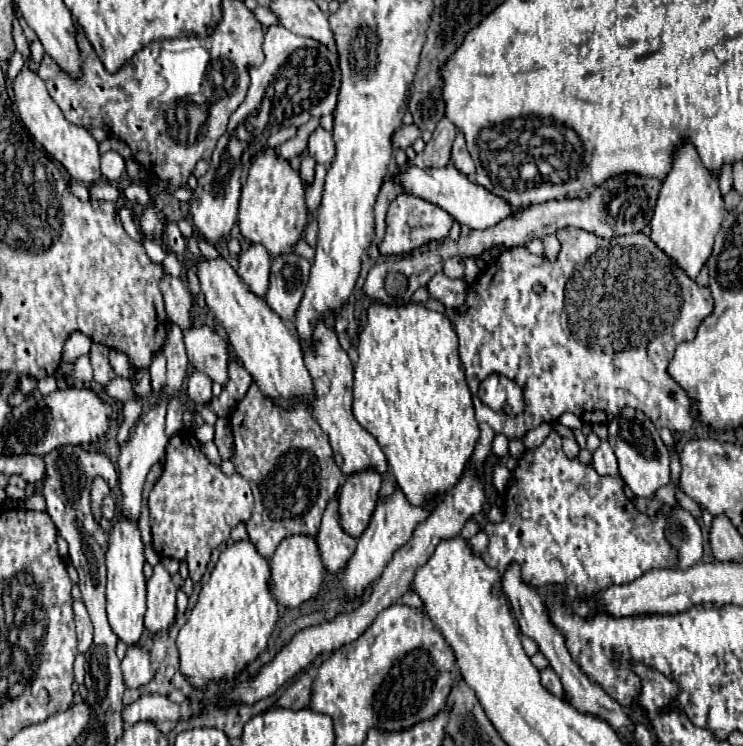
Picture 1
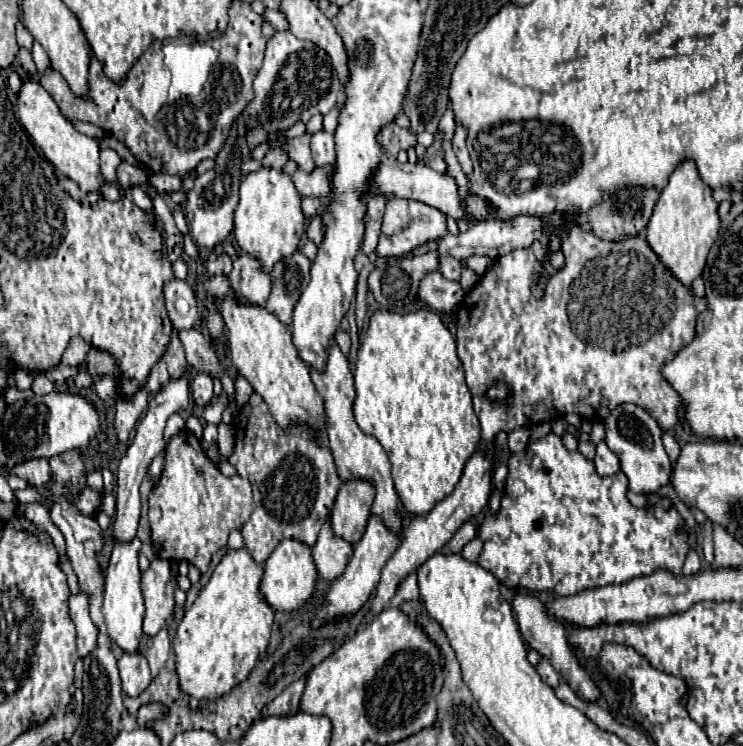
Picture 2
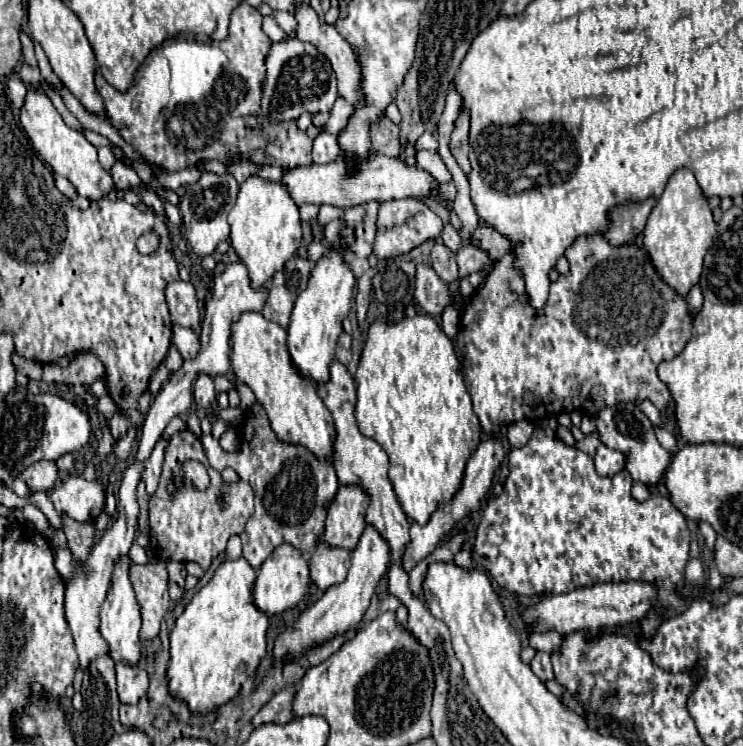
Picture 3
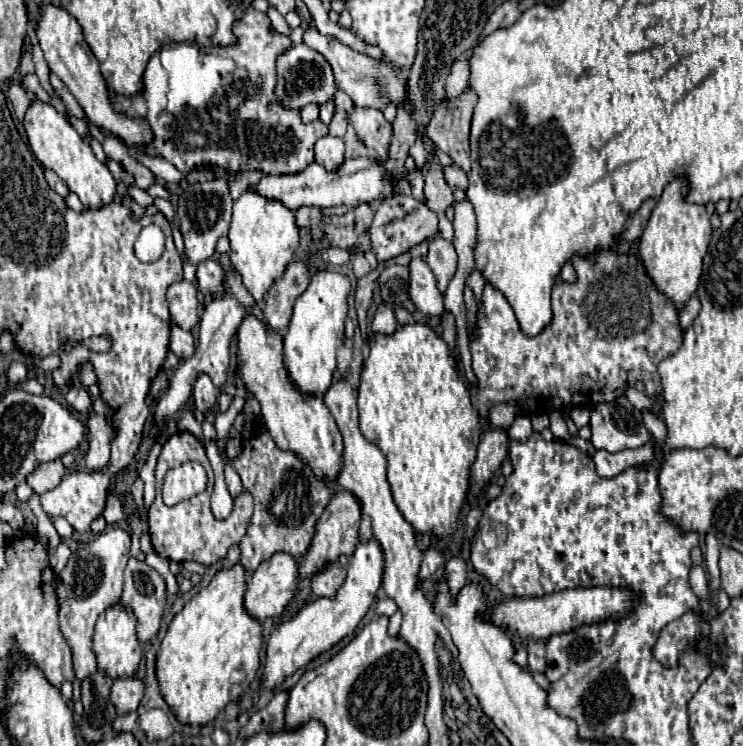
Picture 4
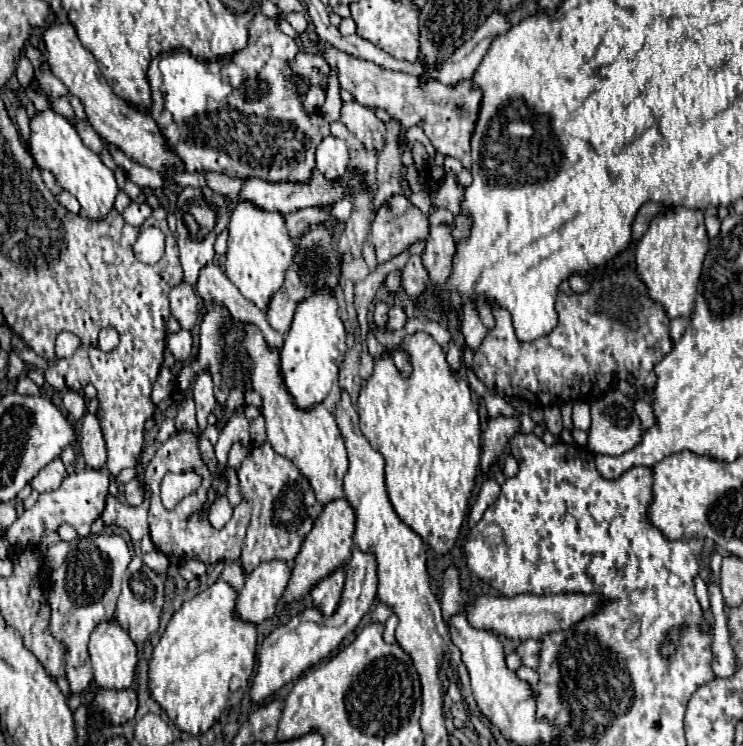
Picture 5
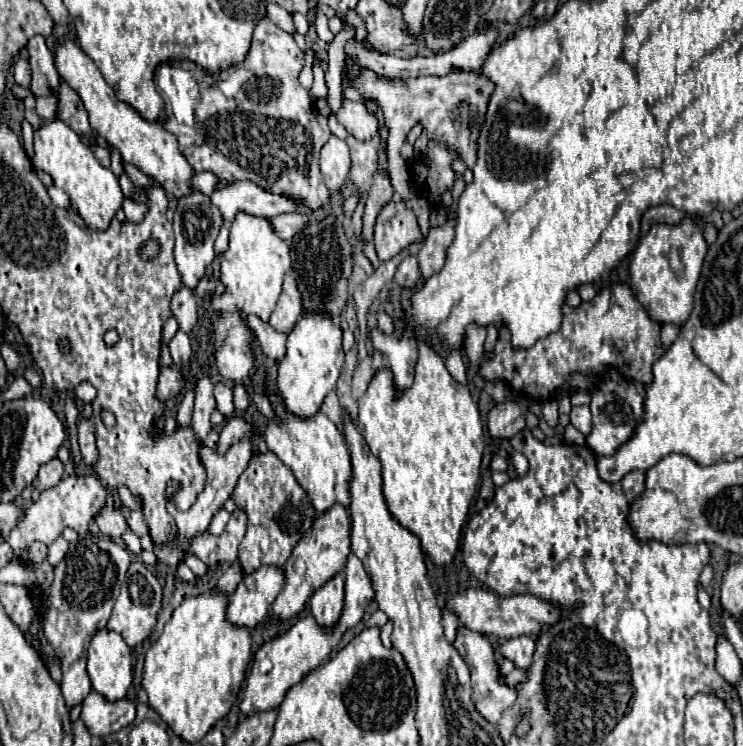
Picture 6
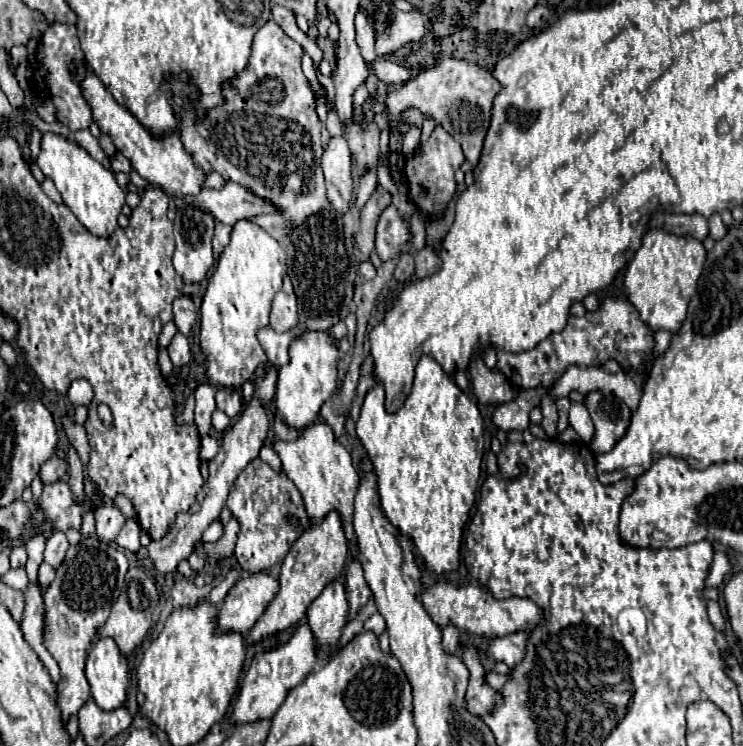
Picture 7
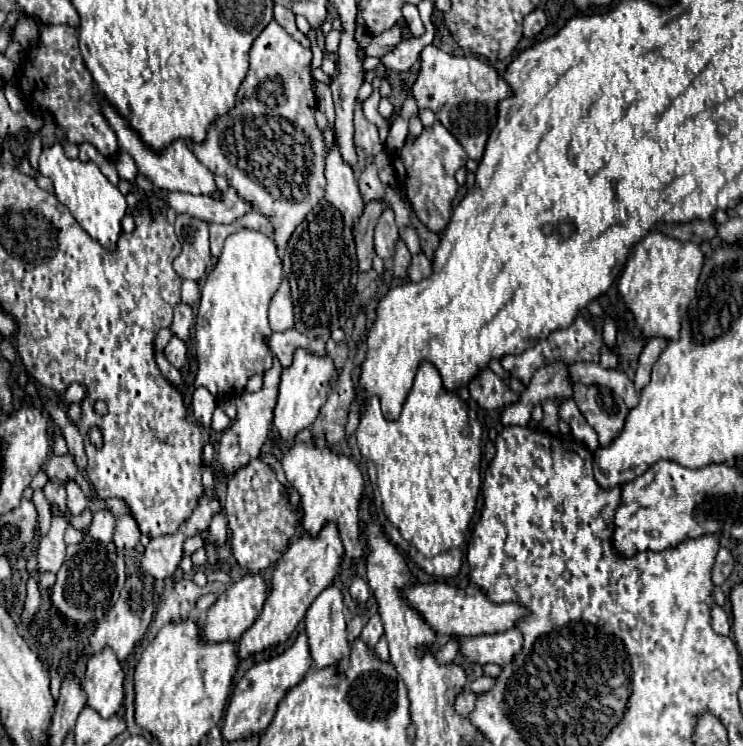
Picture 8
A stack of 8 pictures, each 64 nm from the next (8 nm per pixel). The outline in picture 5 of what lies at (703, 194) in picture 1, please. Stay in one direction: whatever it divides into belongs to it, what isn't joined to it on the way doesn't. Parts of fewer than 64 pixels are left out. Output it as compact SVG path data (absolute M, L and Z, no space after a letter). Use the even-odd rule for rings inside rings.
M676 208L672 214L660 214L652 220L648 232L636 246L636 276L646 286L648 298L662 304L668 318L690 316L694 310L696 286L702 262L708 252L708 236L700 210Z

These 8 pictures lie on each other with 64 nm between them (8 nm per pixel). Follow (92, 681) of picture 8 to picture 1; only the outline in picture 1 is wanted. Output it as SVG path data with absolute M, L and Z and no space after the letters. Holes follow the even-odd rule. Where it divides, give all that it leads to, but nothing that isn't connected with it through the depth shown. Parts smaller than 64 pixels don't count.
M118 520L110 532L106 552L108 568L108 586L106 586L106 612L112 632L126 646L134 646L144 632L144 614L146 614L146 578L142 572L144 564L144 544L140 540L138 526L132 520Z

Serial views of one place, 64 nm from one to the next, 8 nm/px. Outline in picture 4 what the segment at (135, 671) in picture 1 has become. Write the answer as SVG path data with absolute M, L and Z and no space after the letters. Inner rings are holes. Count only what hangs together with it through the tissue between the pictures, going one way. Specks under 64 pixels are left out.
M124 678L116 680L110 690L110 702L118 714L132 714L136 712L144 694L144 684L140 678Z

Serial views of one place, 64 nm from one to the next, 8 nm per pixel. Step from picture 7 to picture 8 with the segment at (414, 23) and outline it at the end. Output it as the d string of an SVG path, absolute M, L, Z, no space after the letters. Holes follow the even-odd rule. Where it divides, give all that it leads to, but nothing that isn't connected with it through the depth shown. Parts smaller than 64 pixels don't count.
M392 28L392 32L384 32L384 36L374 36L366 48L358 48L360 60L368 56L378 56L382 58L386 52L390 52L396 44L400 44L400 28Z

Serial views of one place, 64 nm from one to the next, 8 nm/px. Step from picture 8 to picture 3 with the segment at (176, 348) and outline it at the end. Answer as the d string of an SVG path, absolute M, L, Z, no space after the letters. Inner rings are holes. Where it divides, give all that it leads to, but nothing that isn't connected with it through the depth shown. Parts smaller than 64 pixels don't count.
M182 326L172 328L172 344L178 348L178 352L182 354L184 360L194 358L200 350L198 336L190 328L182 328Z

